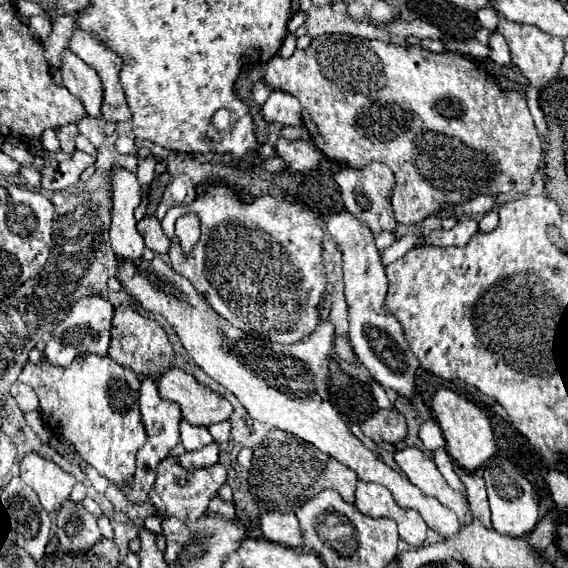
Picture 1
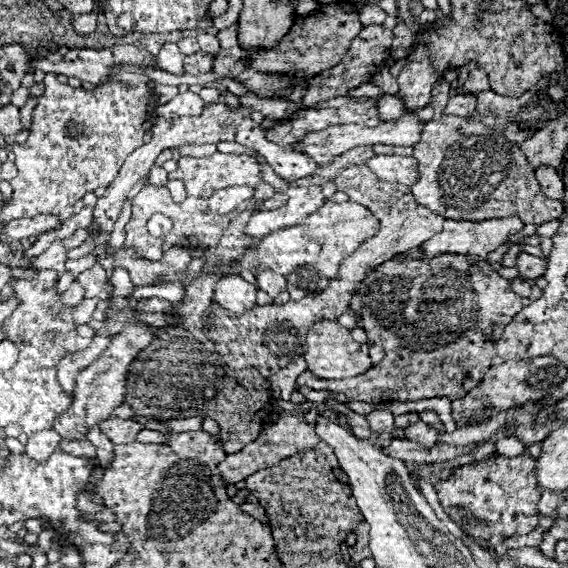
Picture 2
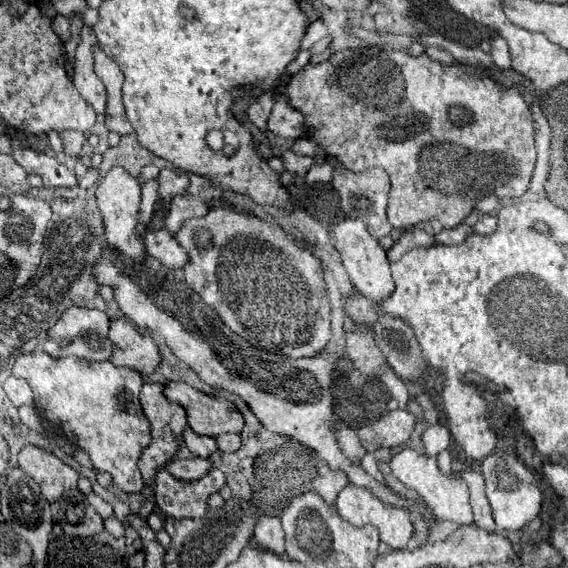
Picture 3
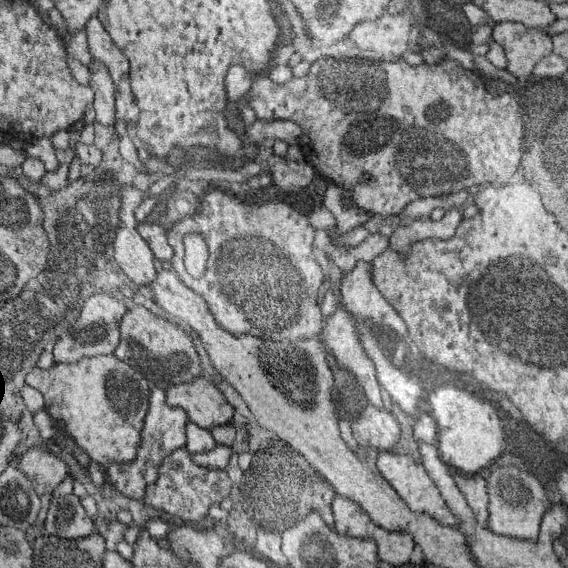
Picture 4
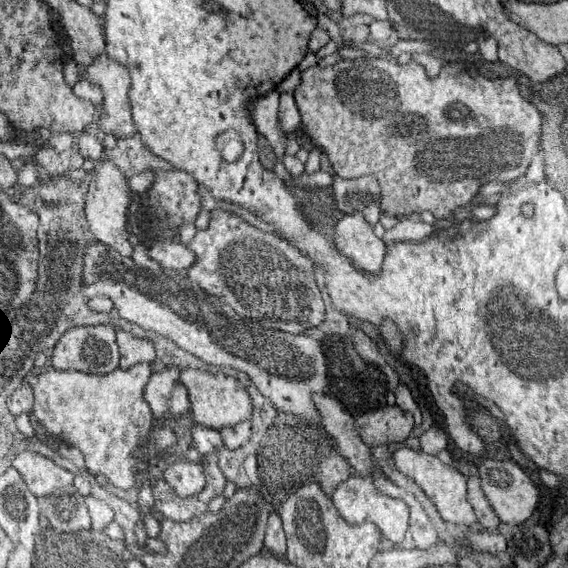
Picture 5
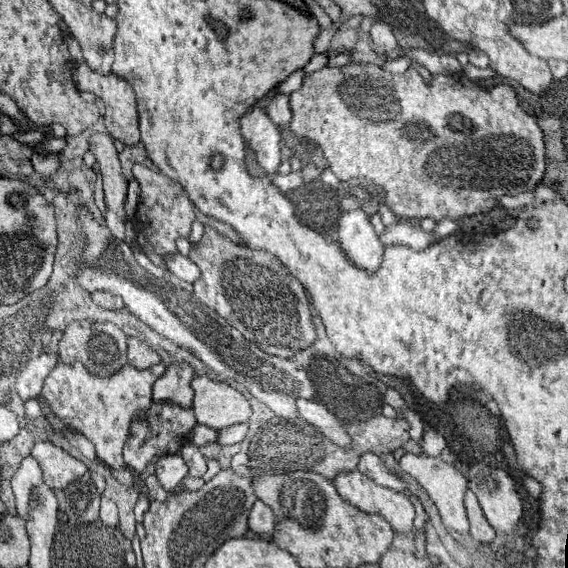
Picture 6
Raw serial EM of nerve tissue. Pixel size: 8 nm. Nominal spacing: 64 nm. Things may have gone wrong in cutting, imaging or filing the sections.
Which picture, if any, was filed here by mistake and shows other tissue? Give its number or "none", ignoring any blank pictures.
2

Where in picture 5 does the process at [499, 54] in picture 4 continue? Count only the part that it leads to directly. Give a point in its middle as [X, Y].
[488, 48]

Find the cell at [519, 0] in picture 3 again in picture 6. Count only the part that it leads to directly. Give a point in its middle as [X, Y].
[556, 39]

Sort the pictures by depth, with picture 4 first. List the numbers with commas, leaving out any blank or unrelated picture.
4, 1, 3, 5, 6

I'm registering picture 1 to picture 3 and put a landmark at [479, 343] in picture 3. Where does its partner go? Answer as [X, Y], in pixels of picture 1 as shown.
[465, 353]

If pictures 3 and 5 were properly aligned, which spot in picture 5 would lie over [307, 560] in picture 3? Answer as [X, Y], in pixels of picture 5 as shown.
[307, 561]

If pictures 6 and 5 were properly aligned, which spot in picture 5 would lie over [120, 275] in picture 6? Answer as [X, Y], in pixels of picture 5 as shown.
[111, 281]

